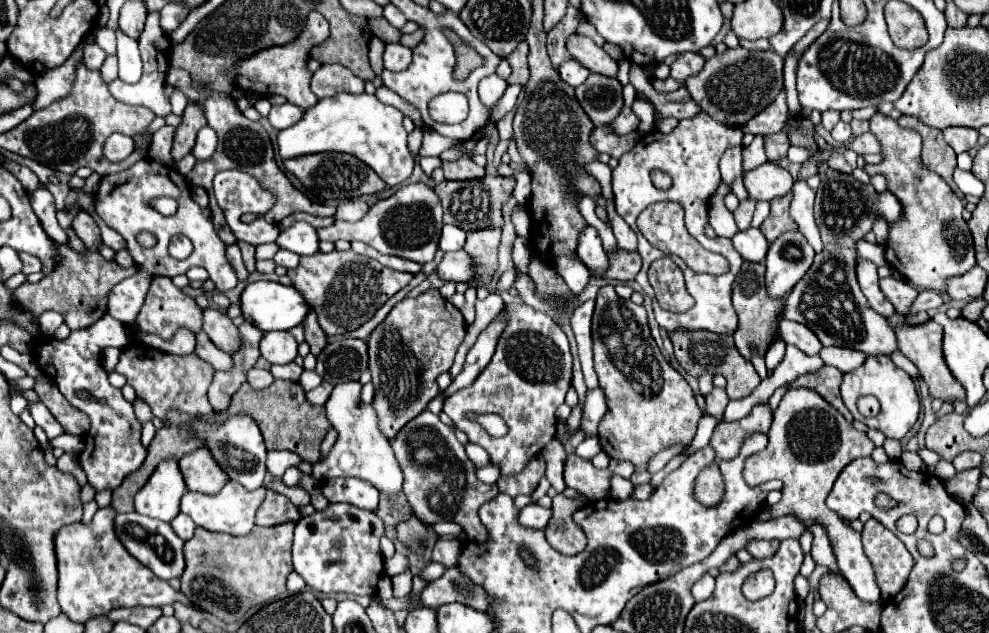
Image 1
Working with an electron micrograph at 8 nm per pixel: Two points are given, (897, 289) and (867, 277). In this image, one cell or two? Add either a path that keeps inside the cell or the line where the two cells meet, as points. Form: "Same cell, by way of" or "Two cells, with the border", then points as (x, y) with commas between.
Two cells, with the border (879, 278), (880, 290), (884, 293), (884, 296), (894, 305), (896, 313)

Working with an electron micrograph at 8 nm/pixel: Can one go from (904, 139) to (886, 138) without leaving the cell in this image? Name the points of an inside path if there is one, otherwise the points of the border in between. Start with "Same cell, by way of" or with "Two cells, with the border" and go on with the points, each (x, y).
Same cell, by way of (895, 135)

